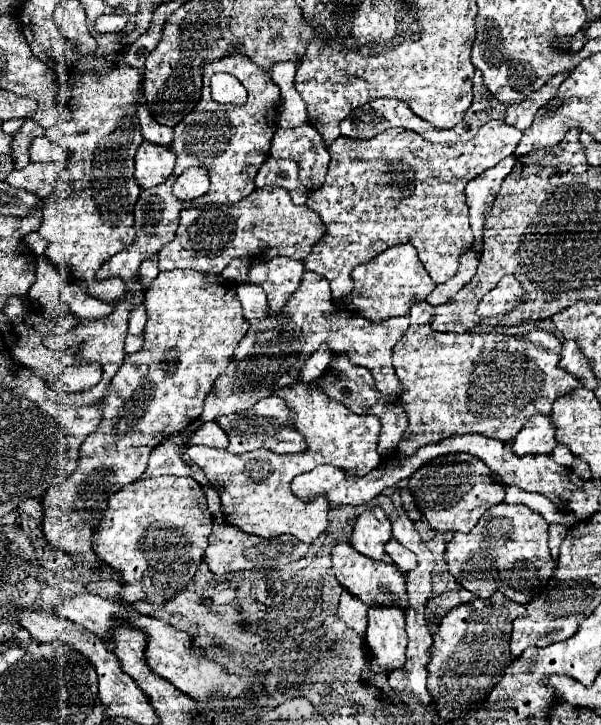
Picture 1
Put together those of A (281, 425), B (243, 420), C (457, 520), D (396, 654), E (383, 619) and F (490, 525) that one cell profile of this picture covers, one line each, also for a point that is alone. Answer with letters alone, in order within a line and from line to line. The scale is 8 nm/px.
A B
C
D E
F

